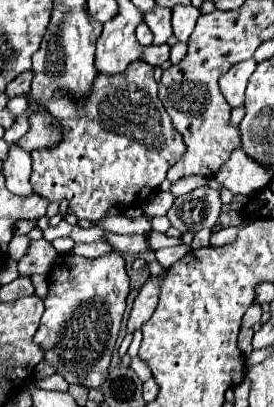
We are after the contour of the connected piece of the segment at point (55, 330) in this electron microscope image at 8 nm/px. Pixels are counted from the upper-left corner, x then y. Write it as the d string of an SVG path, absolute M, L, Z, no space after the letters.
M71 252L59 254L47 274L47 286L49 294L43 298L45 312L33 342L41 346L43 360L69 384L99 388L107 378L107 368L125 312L125 298L129 294L125 258L119 252L99 258L75 256Z

